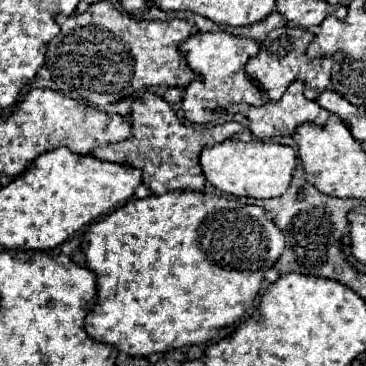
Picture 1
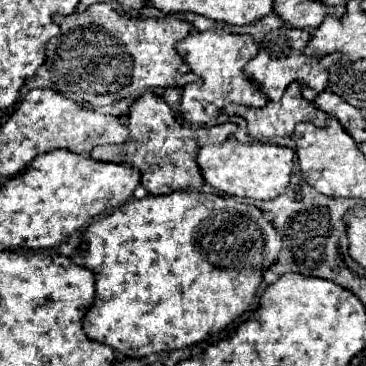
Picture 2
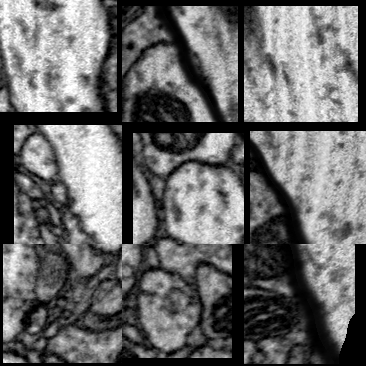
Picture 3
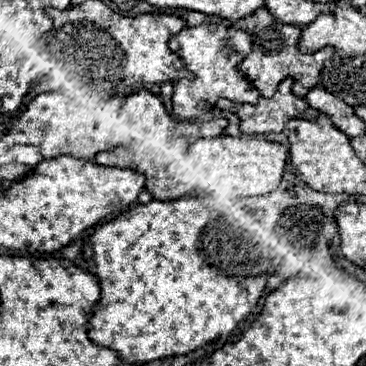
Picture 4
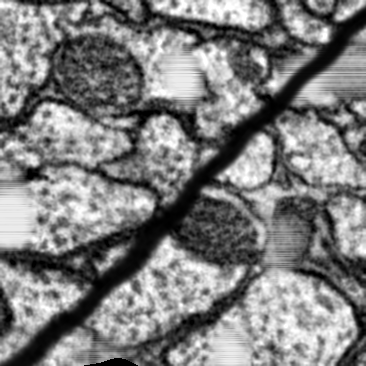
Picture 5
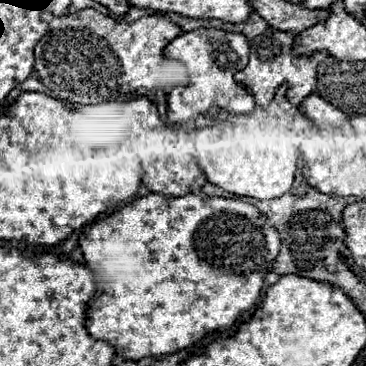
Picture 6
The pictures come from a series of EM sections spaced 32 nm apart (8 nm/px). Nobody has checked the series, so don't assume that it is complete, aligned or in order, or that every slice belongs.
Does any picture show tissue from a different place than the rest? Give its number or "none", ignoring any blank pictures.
3

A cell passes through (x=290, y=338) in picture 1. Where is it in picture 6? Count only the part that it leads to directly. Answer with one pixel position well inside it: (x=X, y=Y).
(x=298, y=348)

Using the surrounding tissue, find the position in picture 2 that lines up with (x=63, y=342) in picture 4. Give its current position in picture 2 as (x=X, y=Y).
(x=57, y=337)

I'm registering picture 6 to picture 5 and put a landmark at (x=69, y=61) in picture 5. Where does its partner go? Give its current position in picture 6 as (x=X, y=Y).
(x=53, y=52)

